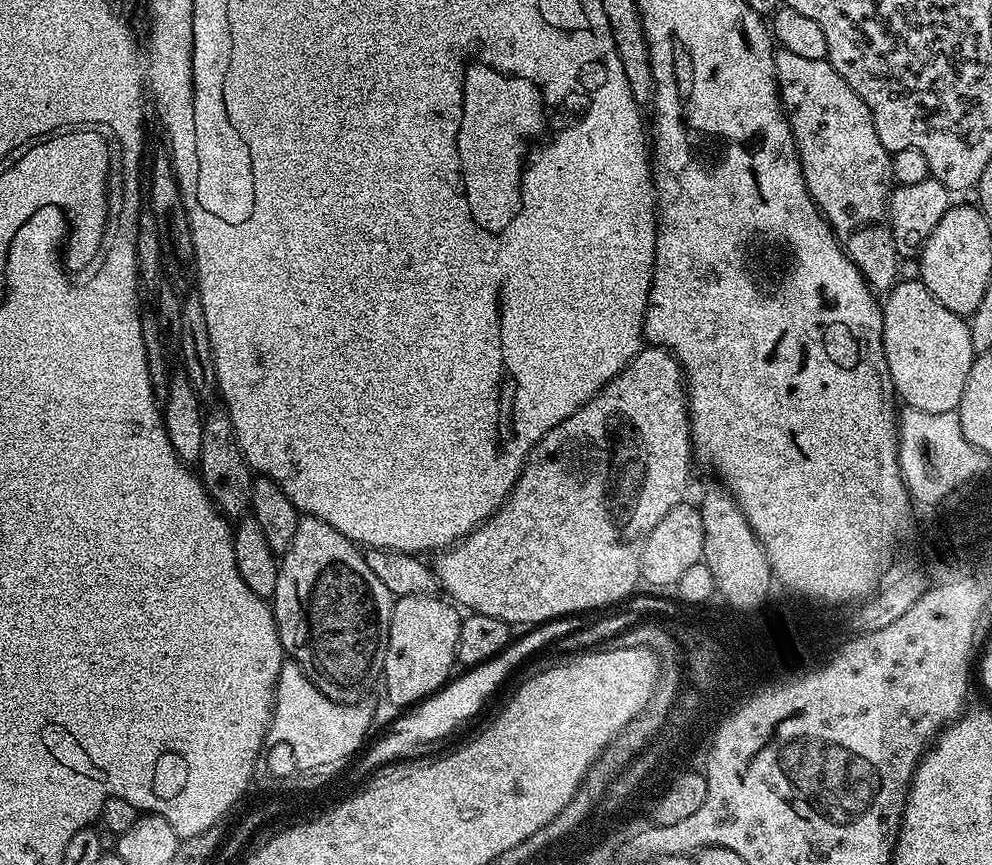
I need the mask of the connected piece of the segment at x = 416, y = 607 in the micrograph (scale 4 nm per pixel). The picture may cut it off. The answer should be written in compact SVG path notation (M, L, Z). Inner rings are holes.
M436 594L401 596L393 603L382 685L389 702L397 710L416 705L439 691L453 675L452 667L457 667L456 648L460 645L462 616L455 603L438 597Z

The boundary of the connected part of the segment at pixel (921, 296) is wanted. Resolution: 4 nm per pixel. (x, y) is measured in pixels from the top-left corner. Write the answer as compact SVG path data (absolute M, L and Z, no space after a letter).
M919 278L903 280L892 285L882 304L884 353L895 395L910 408L956 412L974 359L968 320L946 310Z

